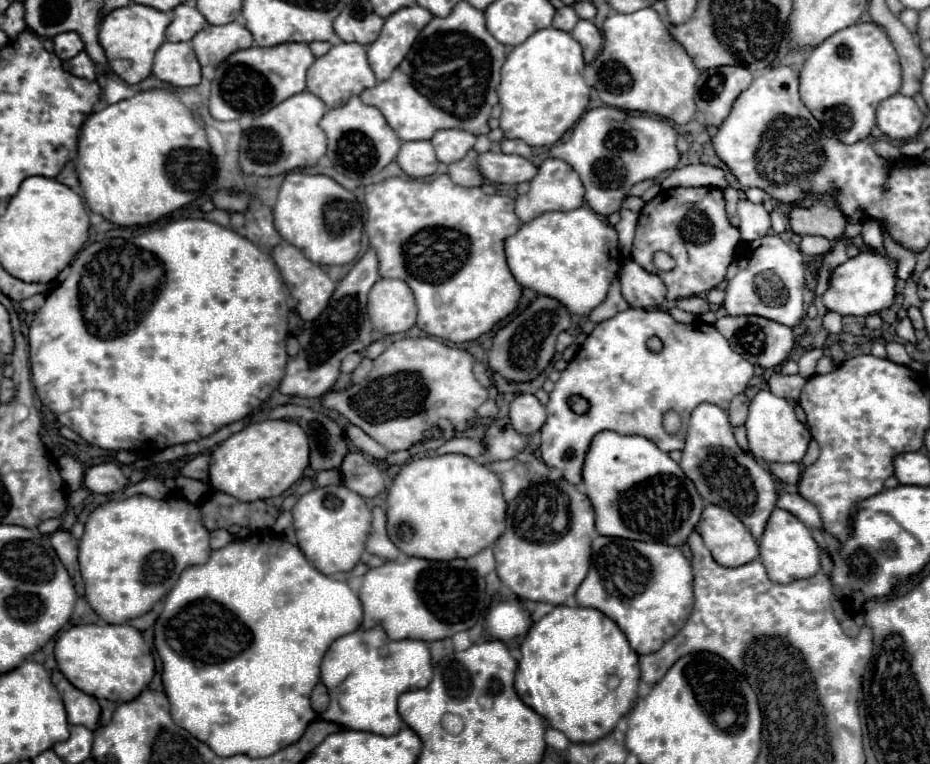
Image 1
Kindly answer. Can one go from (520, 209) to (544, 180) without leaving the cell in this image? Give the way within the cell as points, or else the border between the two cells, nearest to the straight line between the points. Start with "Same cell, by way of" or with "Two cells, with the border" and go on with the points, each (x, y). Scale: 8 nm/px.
Same cell, by way of (536, 196)

